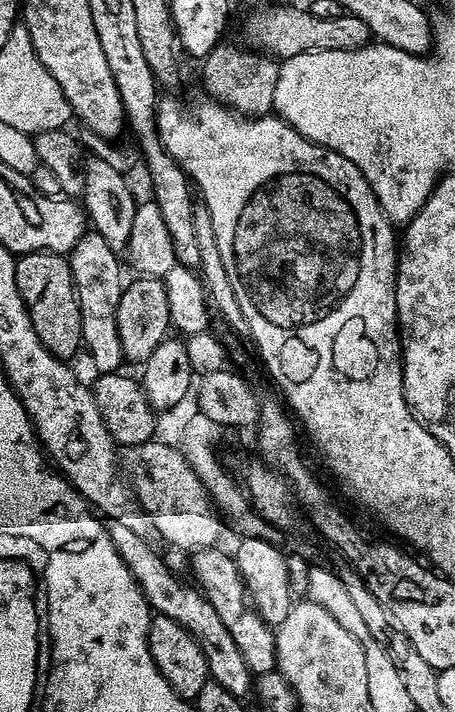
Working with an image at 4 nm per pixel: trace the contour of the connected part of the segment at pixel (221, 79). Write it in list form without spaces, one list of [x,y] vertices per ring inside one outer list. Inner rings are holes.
[[[221,42],[203,59],[202,84],[207,91],[205,93],[216,99],[217,103],[241,115],[253,118],[269,115],[275,107],[274,93],[280,73],[279,63],[265,53],[239,47]]]

